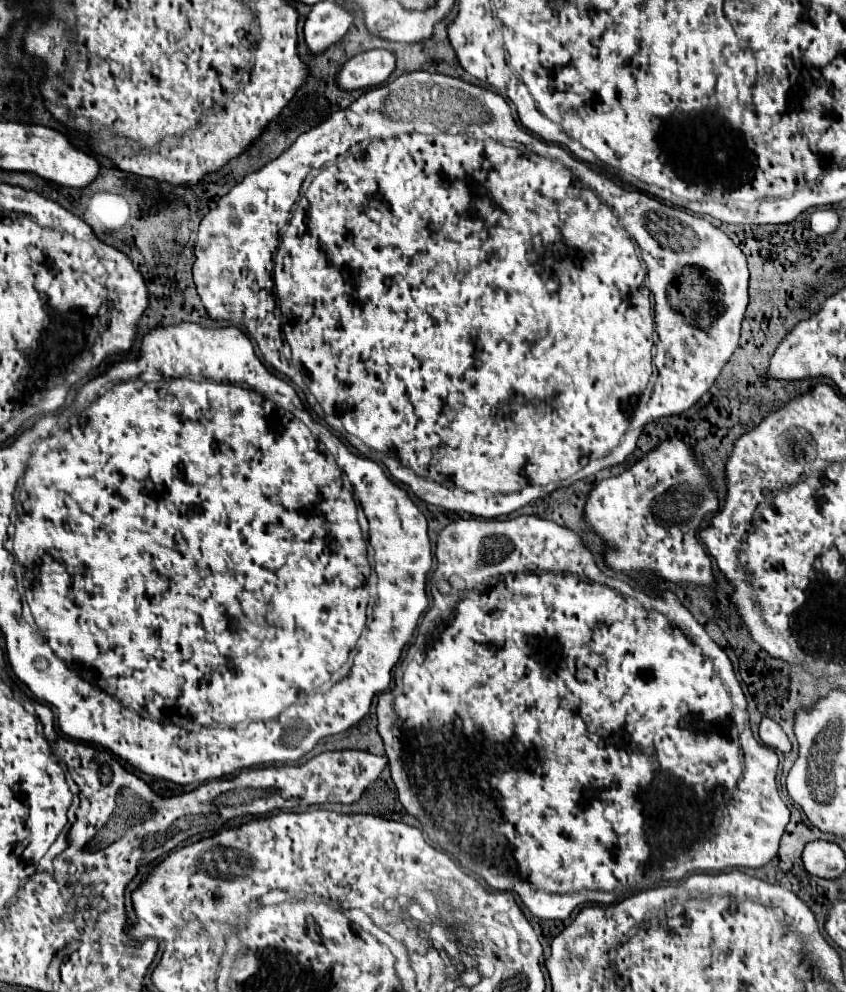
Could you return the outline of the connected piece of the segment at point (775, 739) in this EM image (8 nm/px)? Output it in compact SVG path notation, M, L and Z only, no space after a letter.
M763 717L761 725L759 725L759 737L771 749L779 749L781 753L789 753L791 751L791 743L789 743L785 731L769 717Z

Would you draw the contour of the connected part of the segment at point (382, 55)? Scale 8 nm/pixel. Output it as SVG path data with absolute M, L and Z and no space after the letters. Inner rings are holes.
M385 49L365 51L351 57L337 73L337 85L343 91L357 91L375 87L391 75L395 69L395 55Z

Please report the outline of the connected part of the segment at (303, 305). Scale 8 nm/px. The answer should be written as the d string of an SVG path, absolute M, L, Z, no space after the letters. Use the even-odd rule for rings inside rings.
M429 71L403 73L401 77L397 77L395 81L387 83L383 87L369 89L355 103L351 103L347 109L333 113L325 123L321 123L315 129L303 133L289 149L285 149L277 159L267 163L263 169L247 175L239 185L235 185L217 203L215 209L211 209L203 217L203 221L199 225L199 233L197 233L197 245L194 245L194 258L193 281L209 317L221 319L221 321L231 321L233 325L245 327L249 331L249 335L253 337L253 341L259 345L263 359L273 369L277 369L279 373L287 375L289 379L295 379L297 383L301 383L301 375L303 375L305 385L307 385L307 393L315 395L315 399L321 403L321 411L325 409L323 417L329 423L329 427L333 427L335 431L341 431L341 435L365 457L369 457L373 461L377 461L377 459L383 461L383 465L389 469L391 477L399 483L405 483L421 501L449 509L449 511L465 511L465 513L485 517L485 519L509 515L515 509L549 495L559 487L571 485L579 479L595 475L601 469L624 462L635 451L637 437L641 435L641 431L647 423L651 423L659 417L679 415L679 413L687 411L689 407L693 407L711 389L711 385L719 377L723 365L729 361L729 357L737 349L741 321L743 321L743 315L745 315L745 309L747 309L747 283L749 283L749 271L747 271L747 261L745 261L743 251L719 227L715 227L707 219L699 217L699 215L691 215L691 213L677 209L673 205L665 205L659 199L649 197L647 193L641 193L637 189L625 189L625 187L617 185L609 175L597 173L586 162L571 157L563 147L547 143L547 141L523 131L521 127L517 127L507 101L499 93L493 93L489 89L471 85L471 83L455 79L455 77L429 73ZM311 169L313 169L315 181L309 181L307 193L301 193L301 187L303 187L307 175L311 173ZM593 189L603 189L603 199Z

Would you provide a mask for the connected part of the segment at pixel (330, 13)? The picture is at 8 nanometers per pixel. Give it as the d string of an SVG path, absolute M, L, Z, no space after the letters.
M321 1L313 5L307 21L305 21L305 43L313 55L325 53L331 45L335 45L351 27L353 15L343 7Z

